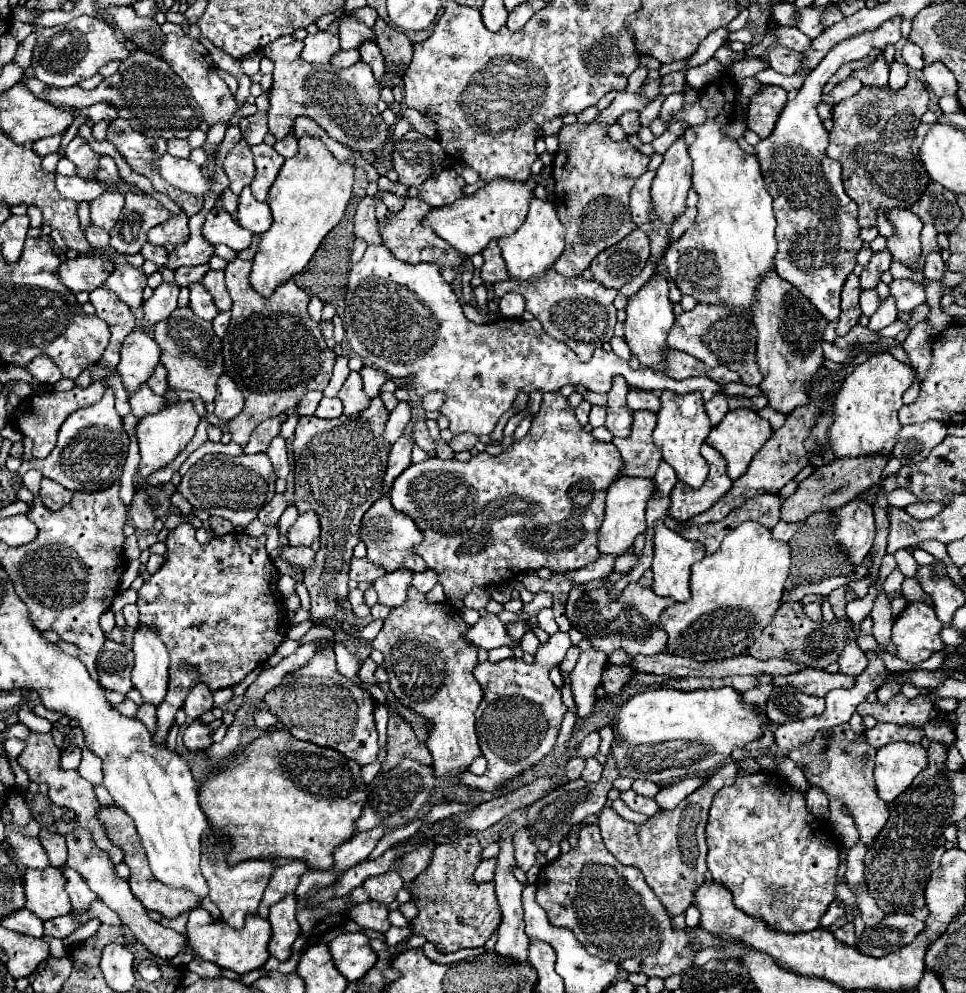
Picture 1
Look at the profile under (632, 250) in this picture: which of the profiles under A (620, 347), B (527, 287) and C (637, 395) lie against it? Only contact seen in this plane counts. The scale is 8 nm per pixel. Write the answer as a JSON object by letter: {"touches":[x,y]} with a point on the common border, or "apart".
{"A":"apart","B":{"touches":[604,285]},"C":"apart"}

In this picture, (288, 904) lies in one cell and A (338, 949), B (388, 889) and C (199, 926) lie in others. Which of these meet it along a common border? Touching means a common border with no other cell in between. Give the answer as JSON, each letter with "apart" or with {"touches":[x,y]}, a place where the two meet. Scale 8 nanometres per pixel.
{"A":"apart","B":"apart","C":{"touches":[271,936]}}

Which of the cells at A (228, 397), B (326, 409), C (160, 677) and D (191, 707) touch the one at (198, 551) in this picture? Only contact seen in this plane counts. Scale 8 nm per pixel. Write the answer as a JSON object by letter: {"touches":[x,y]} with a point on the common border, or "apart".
{"A":"apart","B":"apart","C":{"touches":[168,654]},"D":{"touches":[192,688]}}

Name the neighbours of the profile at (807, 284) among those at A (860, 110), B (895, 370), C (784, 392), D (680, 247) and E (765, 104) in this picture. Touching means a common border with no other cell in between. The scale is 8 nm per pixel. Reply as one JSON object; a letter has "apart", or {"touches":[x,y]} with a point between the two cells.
{"A":{"touches":[842,181]},"B":"apart","C":{"touches":[802,294]},"D":{"touches":[771,207]},"E":{"touches":[776,121]}}

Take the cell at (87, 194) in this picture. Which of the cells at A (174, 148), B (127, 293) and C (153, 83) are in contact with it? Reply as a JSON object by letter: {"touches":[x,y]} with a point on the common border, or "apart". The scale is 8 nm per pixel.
{"A":"apart","B":"apart","C":"apart"}

